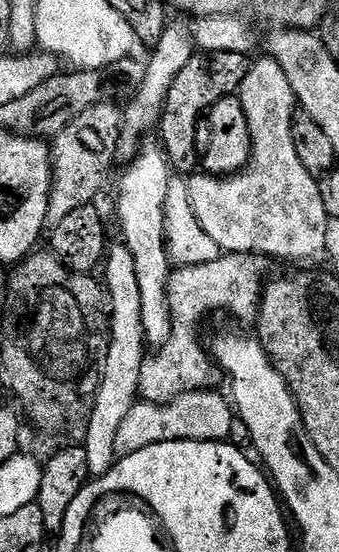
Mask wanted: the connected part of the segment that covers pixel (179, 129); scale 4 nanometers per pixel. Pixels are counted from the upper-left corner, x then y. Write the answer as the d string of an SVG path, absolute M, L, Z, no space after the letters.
M195 52L192 60L188 60L188 64L184 64L180 76L176 76L172 88L168 88L168 96L162 105L162 118L156 127L156 134L162 137L161 149L164 151L170 163L170 169L175 175L190 176L199 169L198 121L201 118L203 121L204 115L212 108L212 104L216 104L216 100L224 100L224 96L238 94L241 91L244 76L248 76L251 65L251 59L247 55L236 52Z

